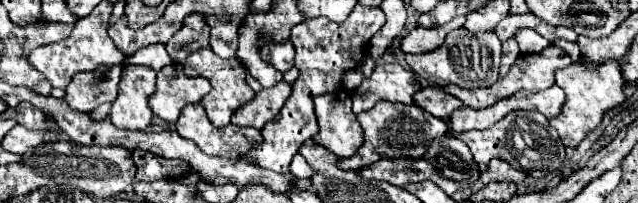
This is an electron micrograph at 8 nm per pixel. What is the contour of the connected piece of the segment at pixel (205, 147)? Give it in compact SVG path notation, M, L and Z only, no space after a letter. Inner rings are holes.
M199 103L185 105L177 121L177 133L193 141L205 155L229 159L247 155L249 149L259 147L263 141L261 131L253 127L240 128L231 123L221 129L215 127Z

